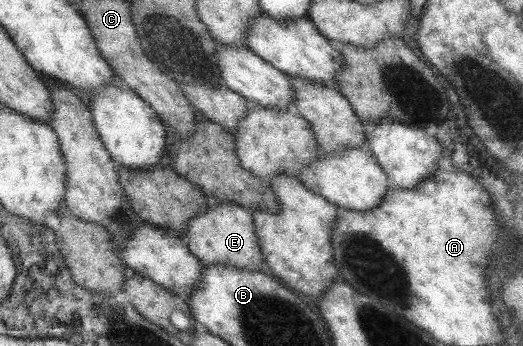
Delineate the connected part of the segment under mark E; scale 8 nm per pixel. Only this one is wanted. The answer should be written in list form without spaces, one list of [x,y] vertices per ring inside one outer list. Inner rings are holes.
[[[210,199],[212,200],[210,210],[200,212],[186,226],[184,236],[189,250],[199,260],[202,260],[205,266],[226,264],[235,268],[268,271],[252,211],[235,202],[220,202]]]

